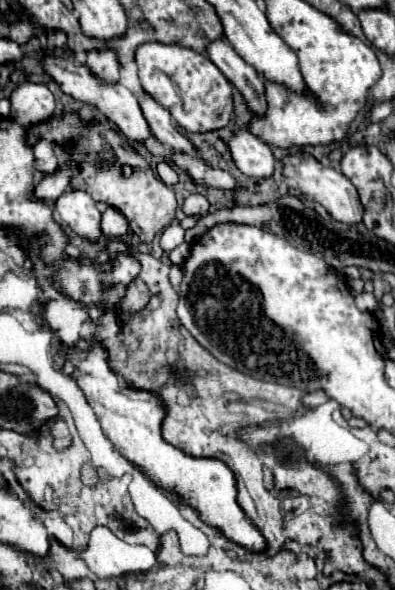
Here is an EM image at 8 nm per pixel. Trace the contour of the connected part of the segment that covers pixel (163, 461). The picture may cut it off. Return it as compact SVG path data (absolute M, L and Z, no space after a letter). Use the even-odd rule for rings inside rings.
M100 345L88 347L84 351L74 347L64 357L76 363L78 369L72 373L72 377L92 405L106 437L122 457L126 457L134 467L142 469L160 487L178 493L182 501L198 509L204 523L218 527L228 539L244 545L246 549L264 549L266 543L262 533L248 521L248 517L236 503L236 479L232 471L218 459L190 457L162 439L160 425L164 419L164 407L154 393L126 387L120 377L108 367L108 355L104 349L100 349Z

